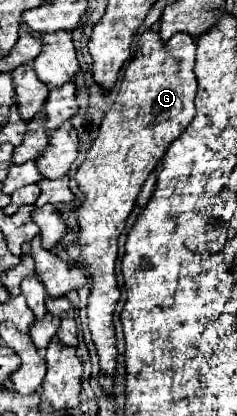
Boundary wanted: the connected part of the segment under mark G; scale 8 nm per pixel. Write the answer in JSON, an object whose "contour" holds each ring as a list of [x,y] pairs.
{"contour":[[[146,29],[138,37],[136,55],[126,67],[120,93],[102,119],[98,137],[76,171],[78,189],[86,195],[86,201],[76,211],[80,225],[78,239],[74,245],[66,247],[66,251],[72,261],[78,261],[86,269],[92,281],[88,297],[88,327],[100,357],[100,385],[106,393],[112,391],[112,375],[118,355],[112,327],[112,313],[120,299],[120,289],[114,275],[118,235],[124,229],[126,217],[130,215],[148,173],[156,169],[162,153],[176,137],[184,133],[194,117],[194,53],[196,37],[176,33],[164,41],[160,33]]]}

